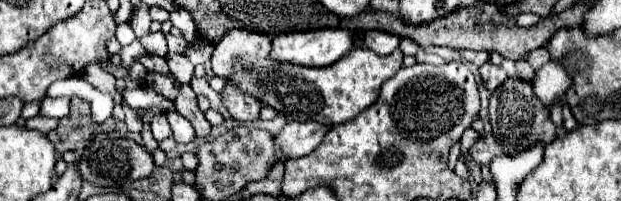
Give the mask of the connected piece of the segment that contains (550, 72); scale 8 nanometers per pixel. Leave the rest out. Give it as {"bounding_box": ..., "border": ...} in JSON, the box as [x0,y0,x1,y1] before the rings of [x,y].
{"bounding_box":[532,61,570,105],"border":[[[550,61],[550,63],[546,63],[542,69],[538,69],[534,73],[532,87],[534,87],[534,93],[538,95],[538,99],[544,105],[552,105],[570,87],[570,77],[560,65],[554,65]]]}

